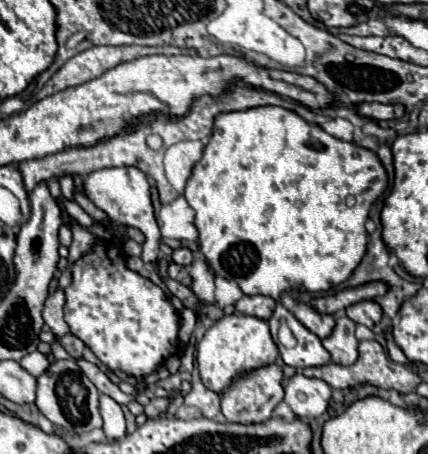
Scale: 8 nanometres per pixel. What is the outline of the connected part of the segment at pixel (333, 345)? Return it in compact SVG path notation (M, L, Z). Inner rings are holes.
M346 316L336 320L336 328L330 338L322 340L322 346L330 352L334 364L354 364L358 356L358 340L354 336L354 322Z

